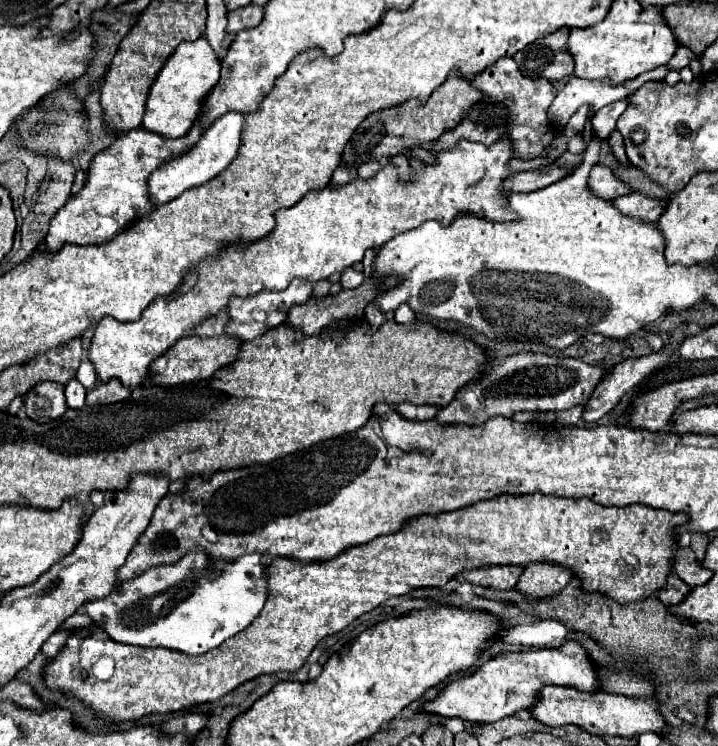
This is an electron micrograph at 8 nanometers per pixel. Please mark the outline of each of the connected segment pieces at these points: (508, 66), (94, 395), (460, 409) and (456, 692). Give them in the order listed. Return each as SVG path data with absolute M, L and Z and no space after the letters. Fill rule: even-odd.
M500 58L494 66L476 76L474 84L482 88L486 98L478 102L454 130L444 132L440 140L436 140L434 148L456 148L456 142L462 138L490 146L498 142L500 136L510 136L514 152L520 160L532 160L540 156L557 134L547 118L548 106L556 98L556 88L544 78L532 80L528 76L522 76L514 58Z
M110 380L110 382L98 382L88 394L86 394L86 404L96 406L96 404L116 404L120 400L126 400L130 396L130 388L120 384L120 380Z
M518 354L506 360L494 360L484 380L470 382L456 398L438 410L436 420L440 424L482 424L492 416L510 418L520 410L568 410L576 404L586 404L592 388L600 382L600 376L608 372L604 366L590 366L576 358L556 358L546 354Z
M568 640L558 648L542 648L542 650L526 650L526 652L500 652L492 660L478 666L470 676L458 678L446 684L440 694L428 700L422 706L424 714L434 714L442 718L458 716L468 722L496 722L504 716L512 716L514 712L526 710L536 704L536 692L542 686L570 686L582 692L596 692L598 674L594 664L588 660L584 648Z

